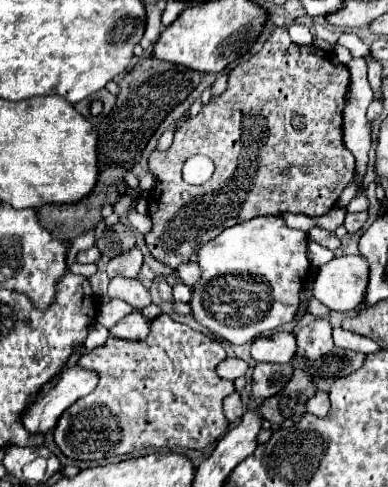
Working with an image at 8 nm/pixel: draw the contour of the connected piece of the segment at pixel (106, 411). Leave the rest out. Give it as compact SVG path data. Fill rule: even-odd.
M166 313L152 319L152 329L144 341L108 337L106 345L92 349L76 363L96 371L100 381L92 393L60 415L54 427L58 449L80 461L98 461L148 447L204 449L228 431L222 401L234 393L234 383L216 373L216 365L224 359L226 351L220 341L174 321Z

